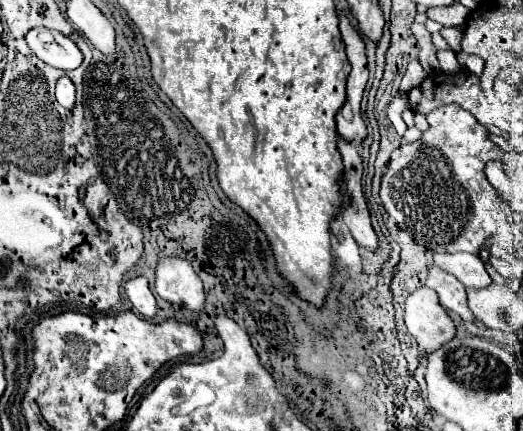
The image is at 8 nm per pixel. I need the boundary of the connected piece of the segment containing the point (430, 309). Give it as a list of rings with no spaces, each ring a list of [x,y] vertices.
[[[427,287],[415,289],[405,301],[405,325],[417,339],[421,357],[455,337],[455,325],[441,307],[437,293]]]

